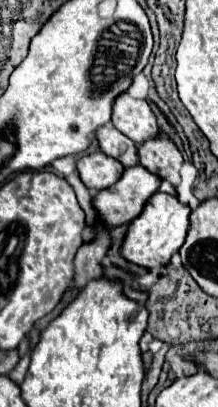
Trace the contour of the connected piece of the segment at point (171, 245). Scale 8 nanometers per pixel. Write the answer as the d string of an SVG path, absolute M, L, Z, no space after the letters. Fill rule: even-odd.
M154 192L148 198L148 202L144 204L144 210L140 212L140 216L134 218L134 222L128 226L124 244L120 248L122 256L128 262L134 262L134 264L144 266L144 268L166 266L168 260L184 244L186 230L188 230L188 216L190 216L190 208L186 204L182 204L178 200L178 196L164 194L164 192Z

